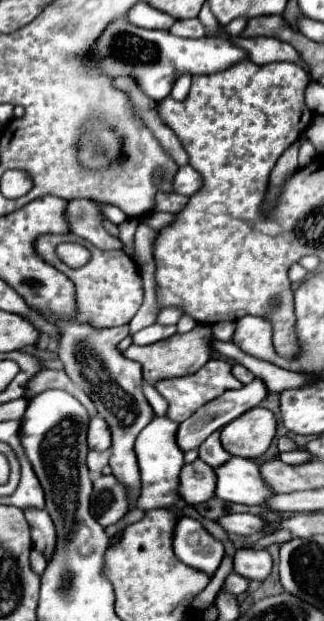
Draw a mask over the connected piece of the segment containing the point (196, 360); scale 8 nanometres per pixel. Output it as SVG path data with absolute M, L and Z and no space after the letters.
M197 325L195 329L191 329L189 333L175 333L173 337L153 343L153 345L145 345L145 347L135 347L131 345L129 349L123 351L123 355L131 361L141 363L143 367L143 379L149 385L155 385L161 379L169 379L169 377L181 377L181 375L193 375L195 371L199 371L211 357L211 327L209 325Z

